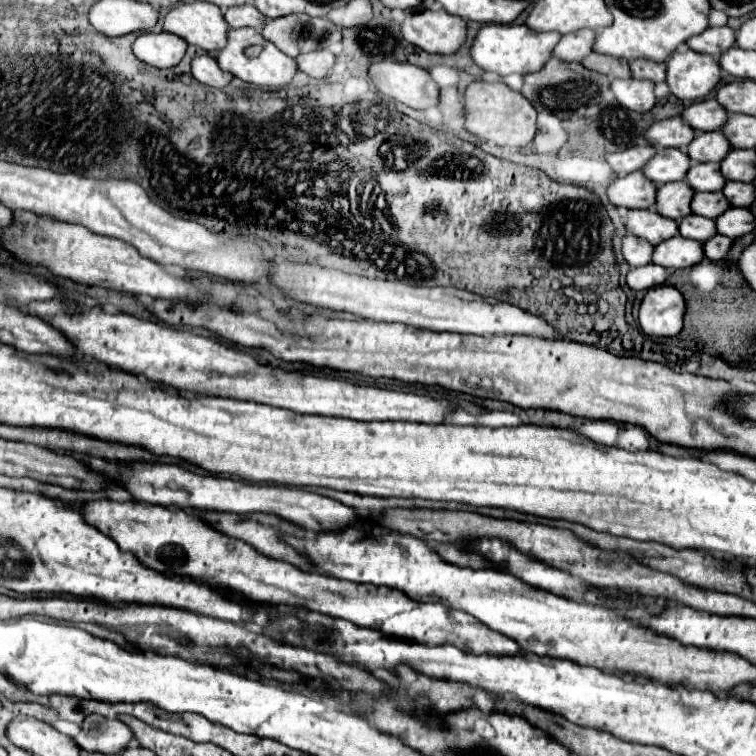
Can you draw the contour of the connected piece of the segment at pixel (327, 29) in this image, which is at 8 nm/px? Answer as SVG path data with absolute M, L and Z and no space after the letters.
M289 14L267 20L261 28L261 36L273 42L281 52L295 58L301 52L311 52L339 34L339 30L323 18L311 18L305 14Z

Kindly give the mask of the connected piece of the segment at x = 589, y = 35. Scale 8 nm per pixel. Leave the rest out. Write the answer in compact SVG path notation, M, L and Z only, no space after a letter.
M589 28L563 34L559 44L553 48L553 56L565 62L581 62L593 50L595 32Z

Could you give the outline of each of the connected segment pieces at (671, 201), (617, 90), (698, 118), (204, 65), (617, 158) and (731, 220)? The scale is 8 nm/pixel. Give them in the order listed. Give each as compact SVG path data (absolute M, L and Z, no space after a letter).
M685 180L667 182L667 184L657 186L655 210L657 210L657 214L677 222L689 214L691 198L693 198L693 190L689 188L689 184L685 184Z
M611 80L611 90L615 98L633 112L649 112L655 106L655 94L653 94L653 82L651 80Z
M707 98L707 100L699 100L693 102L691 106L687 106L681 112L681 118L697 132L707 132L707 130L719 130L721 124L725 122L725 116L729 116L725 112L725 108L721 108L717 104L715 98Z
M203 54L203 56L193 58L193 62L191 62L191 74L201 84L215 86L215 88L223 88L231 80L231 74L229 72L223 72L219 68L217 60L213 56L209 56L209 54Z
M629 146L625 150L607 154L605 160L615 174L623 176L623 174L631 174L635 170L641 170L643 164L649 160L649 156L653 156L653 152L655 152L655 148L651 148L651 146Z
M729 208L715 218L717 232L729 238L743 236L755 228L755 218L747 208Z

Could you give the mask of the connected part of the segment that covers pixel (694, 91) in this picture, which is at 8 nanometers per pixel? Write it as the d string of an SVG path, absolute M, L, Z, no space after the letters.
M693 50L673 52L665 64L665 82L669 84L671 94L679 100L705 98L721 80L717 58L711 54L697 54Z

